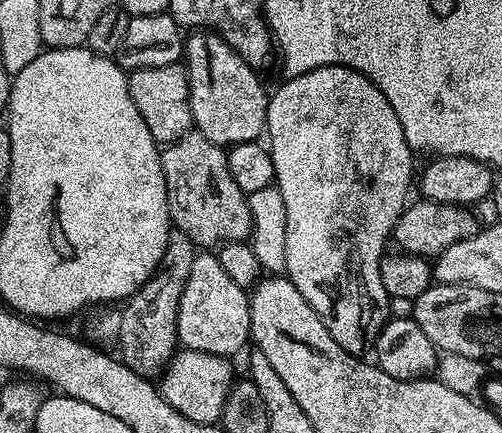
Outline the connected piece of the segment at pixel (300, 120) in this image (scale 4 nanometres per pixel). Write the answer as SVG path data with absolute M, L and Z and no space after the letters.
M337 65L318 67L309 73L292 75L282 81L284 83L276 91L270 92L267 101L265 135L266 138L271 138L269 150L275 170L275 183L283 198L285 265L287 266L285 275L293 285L297 285L301 297L305 297L305 301L309 301L309 305L313 305L313 313L317 313L317 317L321 317L325 329L329 329L329 337L333 337L333 341L337 341L337 345L341 345L341 349L345 349L351 355L362 356L363 350L366 347L368 350L369 341L376 338L377 329L383 326L389 315L386 311L389 296L385 293L385 285L381 285L379 260L385 254L383 246L392 238L395 223L409 203L407 190L410 187L412 190L413 187L413 171L411 175L413 152L405 141L405 133L401 129L401 121L397 121L397 113L393 113L393 105L389 105L389 101L385 101L385 93L381 93L381 89L377 89L377 85L373 85L373 81L369 81L359 71L354 71L352 67L338 67Z

